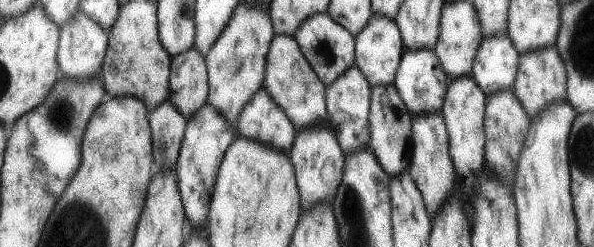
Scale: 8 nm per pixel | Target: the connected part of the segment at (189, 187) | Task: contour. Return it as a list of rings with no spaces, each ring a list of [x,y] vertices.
[[[208,102],[204,103],[185,121],[184,137],[180,141],[180,151],[178,151],[173,170],[184,215],[192,230],[200,230],[206,228],[206,217],[208,217],[209,201],[216,181],[216,172],[220,167],[220,161],[224,157],[226,148],[232,143],[234,129],[226,121],[226,117],[220,115],[218,111],[214,111]]]

